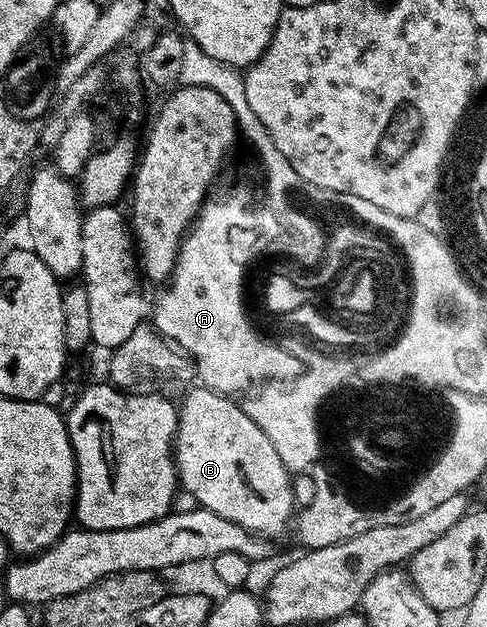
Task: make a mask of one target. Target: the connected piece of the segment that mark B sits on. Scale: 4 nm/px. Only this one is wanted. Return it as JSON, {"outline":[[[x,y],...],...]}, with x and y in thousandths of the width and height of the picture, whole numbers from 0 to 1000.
{"outline":[[[402,620],[368,641],[359,735],[370,774],[400,791],[407,809],[441,817],[458,823],[458,829],[474,829],[517,852],[569,861],[606,820],[595,751],[585,748],[581,734],[573,734],[573,721],[565,721],[556,702],[548,702],[540,683],[532,683],[493,646],[485,648],[476,633],[444,628],[437,622]]]}

